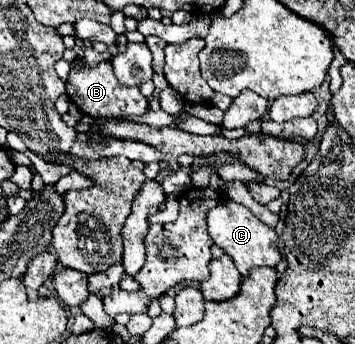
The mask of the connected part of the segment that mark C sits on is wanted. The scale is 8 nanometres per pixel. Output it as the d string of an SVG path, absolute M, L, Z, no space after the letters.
M223 198L223 204L219 204L209 212L209 236L233 260L241 276L249 276L249 270L253 268L263 268L263 266L275 268L281 262L281 252L277 246L279 240L275 230L263 224L245 206L235 204L231 198Z

